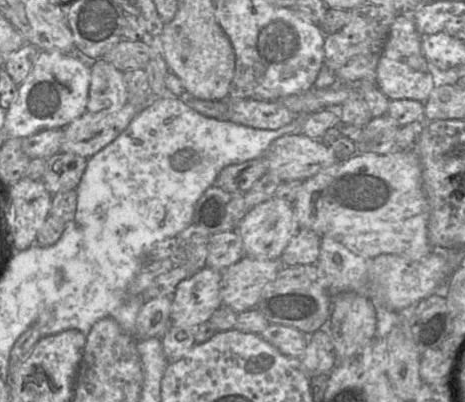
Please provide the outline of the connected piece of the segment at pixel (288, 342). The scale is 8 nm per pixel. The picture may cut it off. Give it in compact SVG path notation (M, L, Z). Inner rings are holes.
M270 324L258 335L282 354L294 358L303 356L308 340L306 334L293 327L274 324Z

